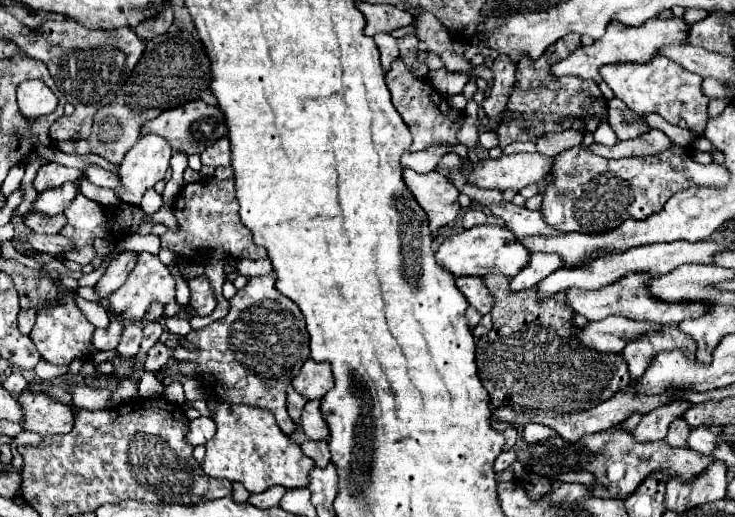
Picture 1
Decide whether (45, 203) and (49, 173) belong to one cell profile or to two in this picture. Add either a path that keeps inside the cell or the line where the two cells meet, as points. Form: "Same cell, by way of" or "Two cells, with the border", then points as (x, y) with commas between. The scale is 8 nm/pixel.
Two cells, with the border (39, 193), (43, 192), (44, 190), (49, 190), (50, 188), (59, 188), (60, 186), (66, 185), (68, 182), (75, 182)

